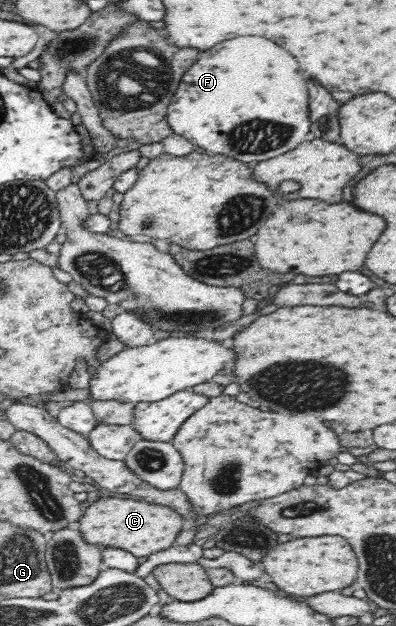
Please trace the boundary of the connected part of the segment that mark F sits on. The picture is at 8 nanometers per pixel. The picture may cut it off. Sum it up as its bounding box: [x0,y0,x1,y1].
[166,39,310,165]

